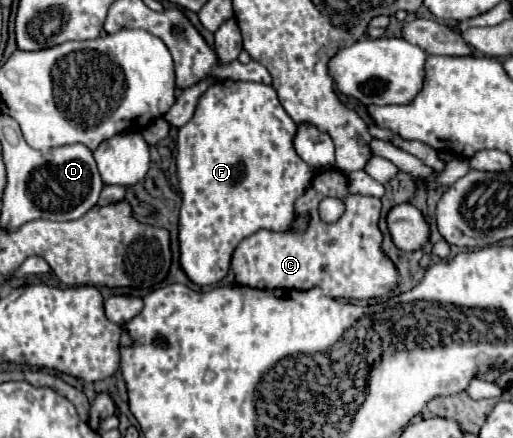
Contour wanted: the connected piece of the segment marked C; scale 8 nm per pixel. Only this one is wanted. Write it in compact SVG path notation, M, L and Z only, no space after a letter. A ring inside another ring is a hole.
M317 170L313 176L311 186L305 190L301 198L295 202L297 214L307 212L311 216L311 224L303 234L275 234L267 230L259 230L251 234L249 238L241 240L241 244L235 248L231 258L231 270L235 272L237 284L251 286L251 288L297 288L297 290L309 290L313 286L319 286L327 296L331 298L355 298L355 300L369 300L377 296L389 294L397 286L397 268L391 262L391 258L381 250L383 234L379 230L379 218L381 218L381 200L361 194L349 192L349 178L337 170ZM323 198L341 198L345 202L345 212L337 222L323 222L319 218L319 202Z

